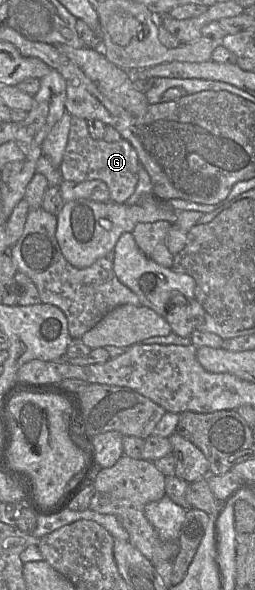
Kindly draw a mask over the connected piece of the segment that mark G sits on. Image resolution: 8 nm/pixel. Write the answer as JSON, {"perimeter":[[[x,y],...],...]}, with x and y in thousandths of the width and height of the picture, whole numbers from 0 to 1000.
{"perimeter":[[[282,197],[267,242],[235,280],[247,305],[329,308],[396,305],[427,319],[431,341],[490,344],[529,324],[545,302],[549,273],[522,247],[482,234],[455,241],[361,234],[345,220],[345,205]]]}

